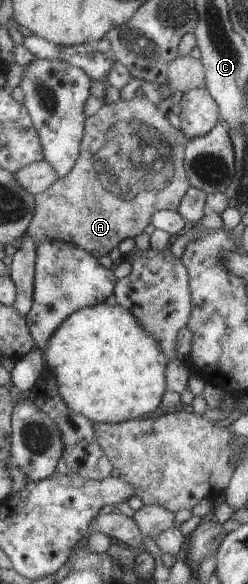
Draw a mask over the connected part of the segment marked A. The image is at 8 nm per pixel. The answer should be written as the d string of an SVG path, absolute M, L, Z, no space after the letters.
M136 94L129 101L123 101L119 98L116 102L104 103L94 114L85 117L79 155L72 168L68 171L68 174L56 179L44 192L36 193L33 196L35 202L33 217L28 223L26 234L24 235L30 237L36 245L40 244L44 239L64 241L65 243L79 246L95 259L108 255L110 250L117 246L124 238L134 238L134 236L140 234L142 229L151 222L151 216L155 212L159 210L177 210L180 199L184 196L186 189L191 185L183 167L183 154L185 153L186 143L187 138L182 134L182 131L172 127L168 123L167 114L162 113L154 103L151 103L142 94Z

